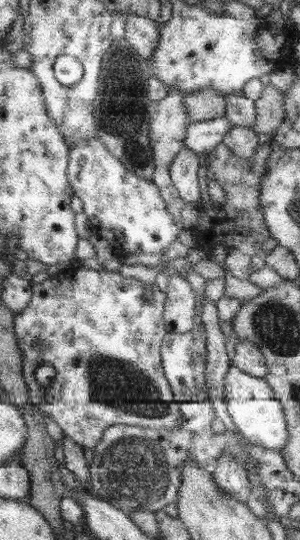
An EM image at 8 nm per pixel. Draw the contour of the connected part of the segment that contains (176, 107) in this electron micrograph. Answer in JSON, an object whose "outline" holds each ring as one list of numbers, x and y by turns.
{"outline":[[171,87,171,92,169,92,168,96,158,103,158,108,156,109,157,116,153,118,150,123,150,138,156,163,154,176,151,180,155,182,155,185,159,186,161,195,168,203,168,208,178,221,181,230,187,229,181,225,181,223,183,223,181,211,183,211,183,207,187,205,187,201,180,196,177,186,173,183,170,168,172,167,173,160,176,159,176,155,186,146,185,138,188,132,188,125,192,123,191,120,189,120,189,116,187,116,187,106,185,106,184,100,186,95,187,93,182,93,178,87]]}

